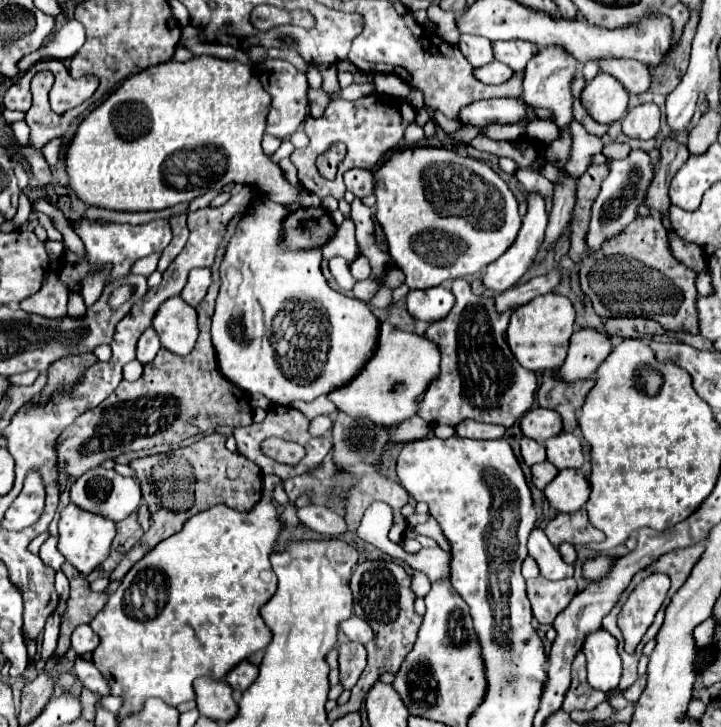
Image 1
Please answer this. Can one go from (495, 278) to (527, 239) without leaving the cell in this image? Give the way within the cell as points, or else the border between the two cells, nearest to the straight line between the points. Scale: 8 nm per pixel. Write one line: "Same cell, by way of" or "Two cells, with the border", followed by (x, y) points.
Same cell, by way of (508, 257)

